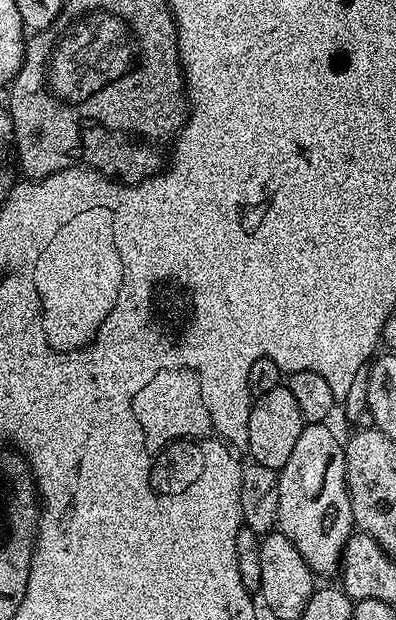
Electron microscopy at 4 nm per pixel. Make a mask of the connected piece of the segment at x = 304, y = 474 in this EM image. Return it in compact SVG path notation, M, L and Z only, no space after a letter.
M329 423L306 424L303 427L296 447L292 449L288 462L278 472L278 489L280 490L280 506L278 507L277 531L283 532L300 550L300 558L308 562L308 566L319 577L329 572L337 573L342 562L342 551L348 542L350 533L355 531L352 518L350 495L346 489L346 449L343 441L338 441L336 433L330 429Z

